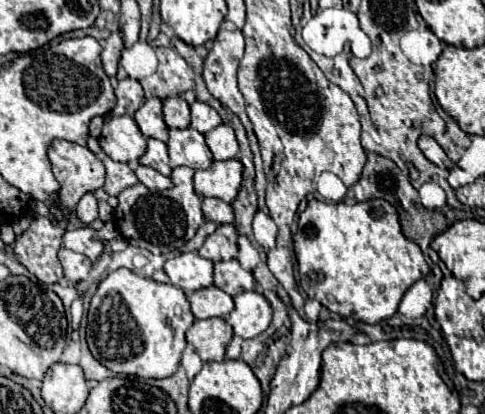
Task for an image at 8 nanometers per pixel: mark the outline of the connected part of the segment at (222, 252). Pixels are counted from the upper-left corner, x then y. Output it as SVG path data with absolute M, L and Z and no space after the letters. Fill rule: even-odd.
M219 225L213 235L209 235L203 247L197 251L209 261L231 261L237 257L237 231L233 225Z

